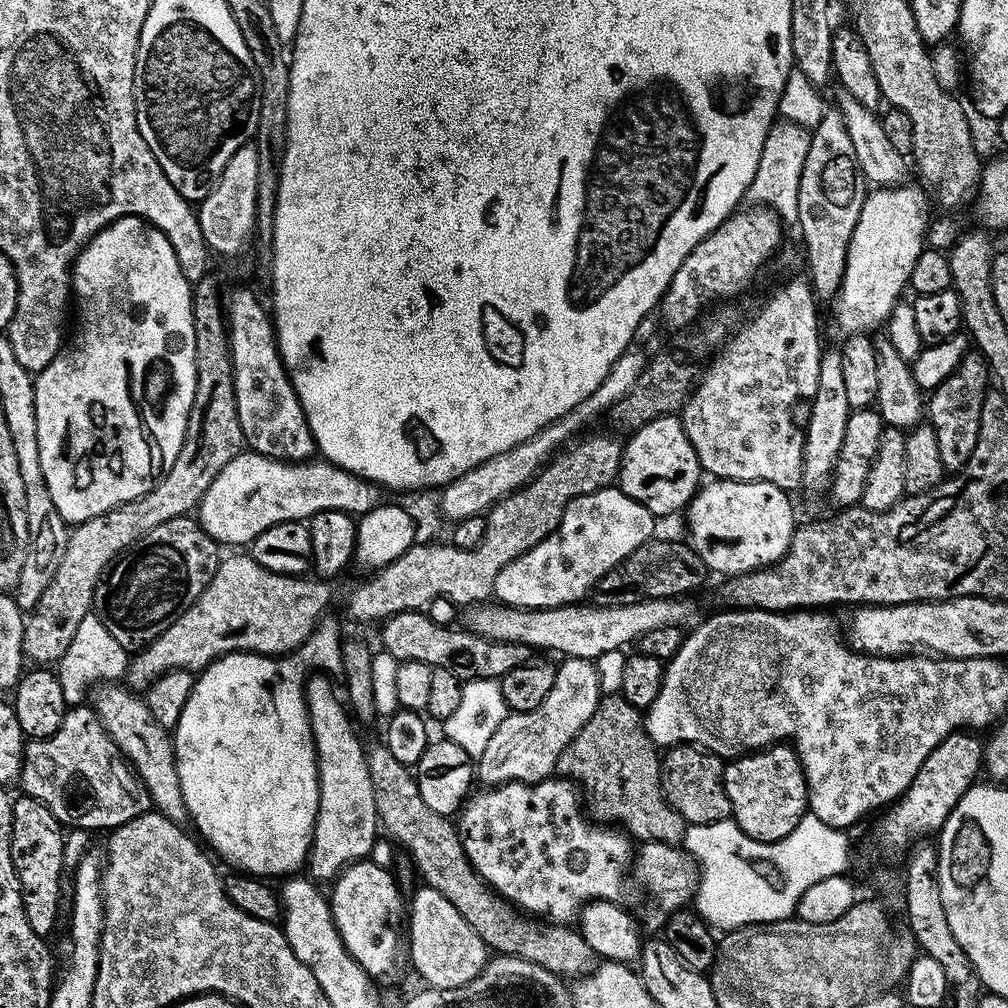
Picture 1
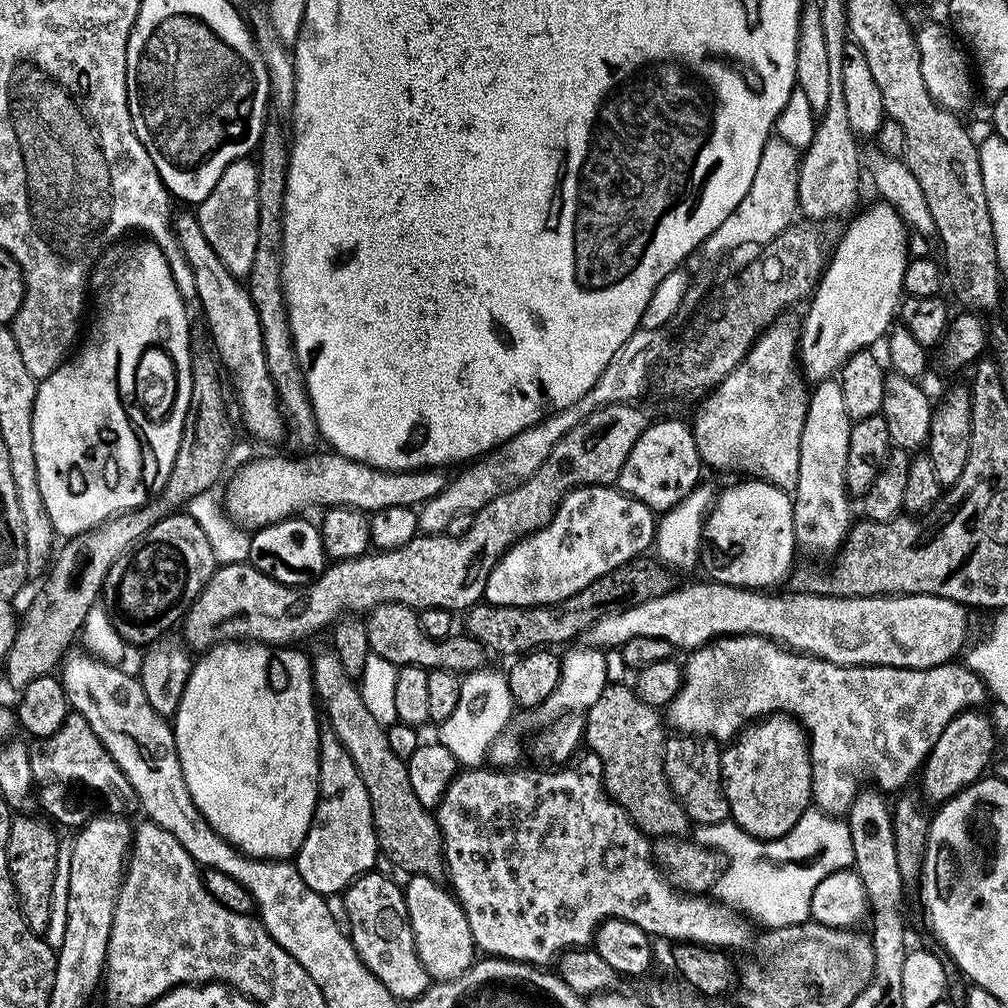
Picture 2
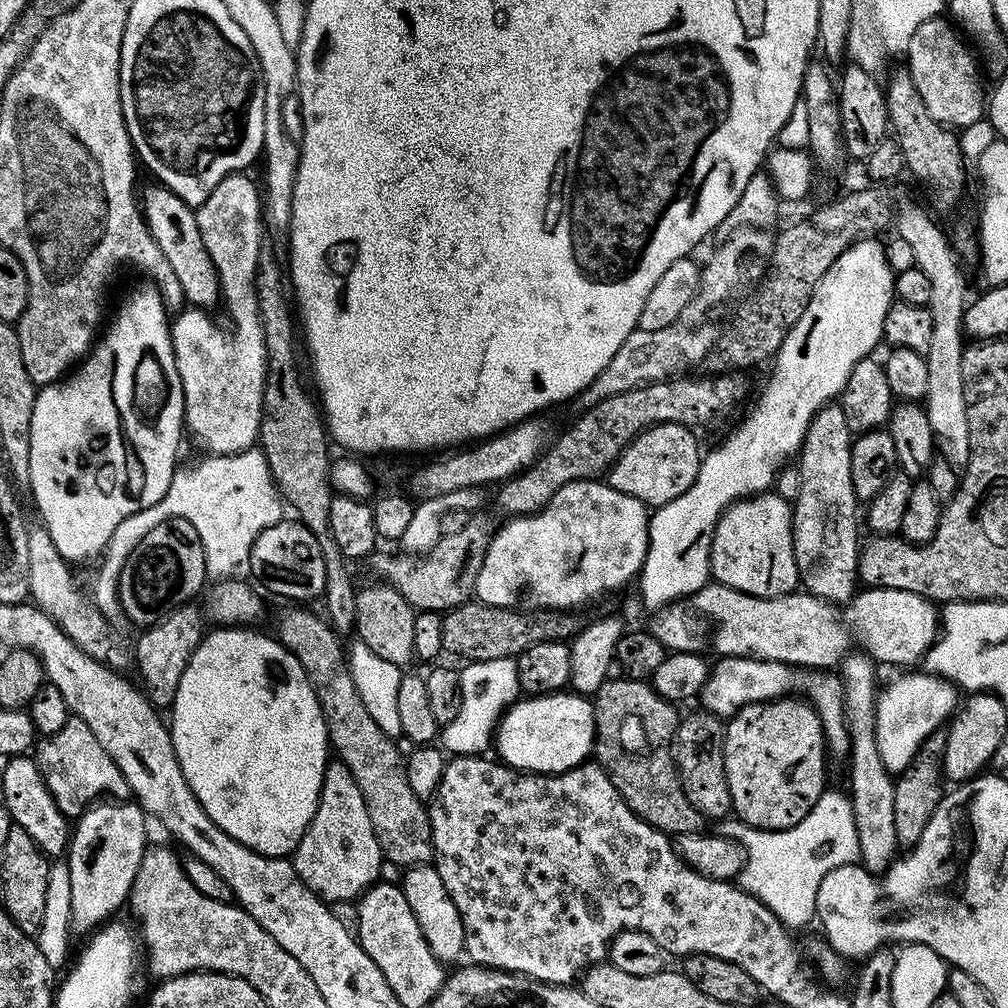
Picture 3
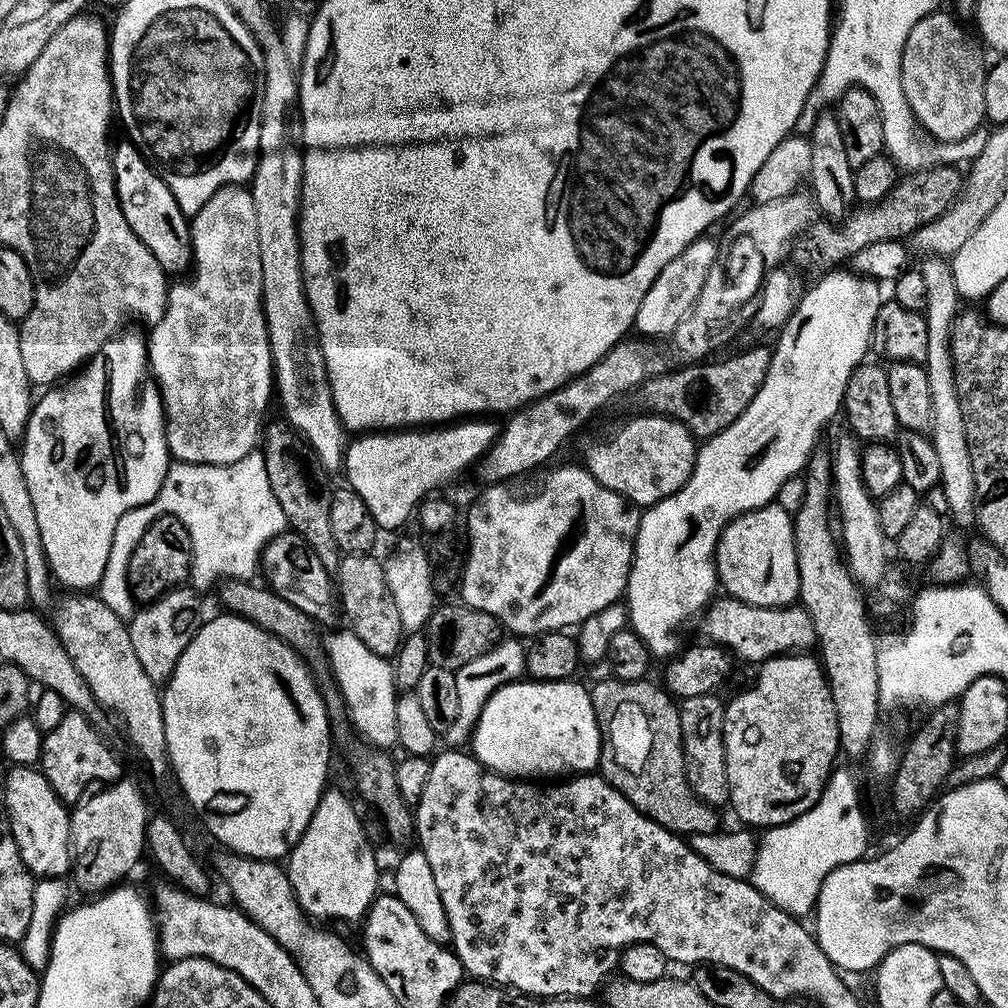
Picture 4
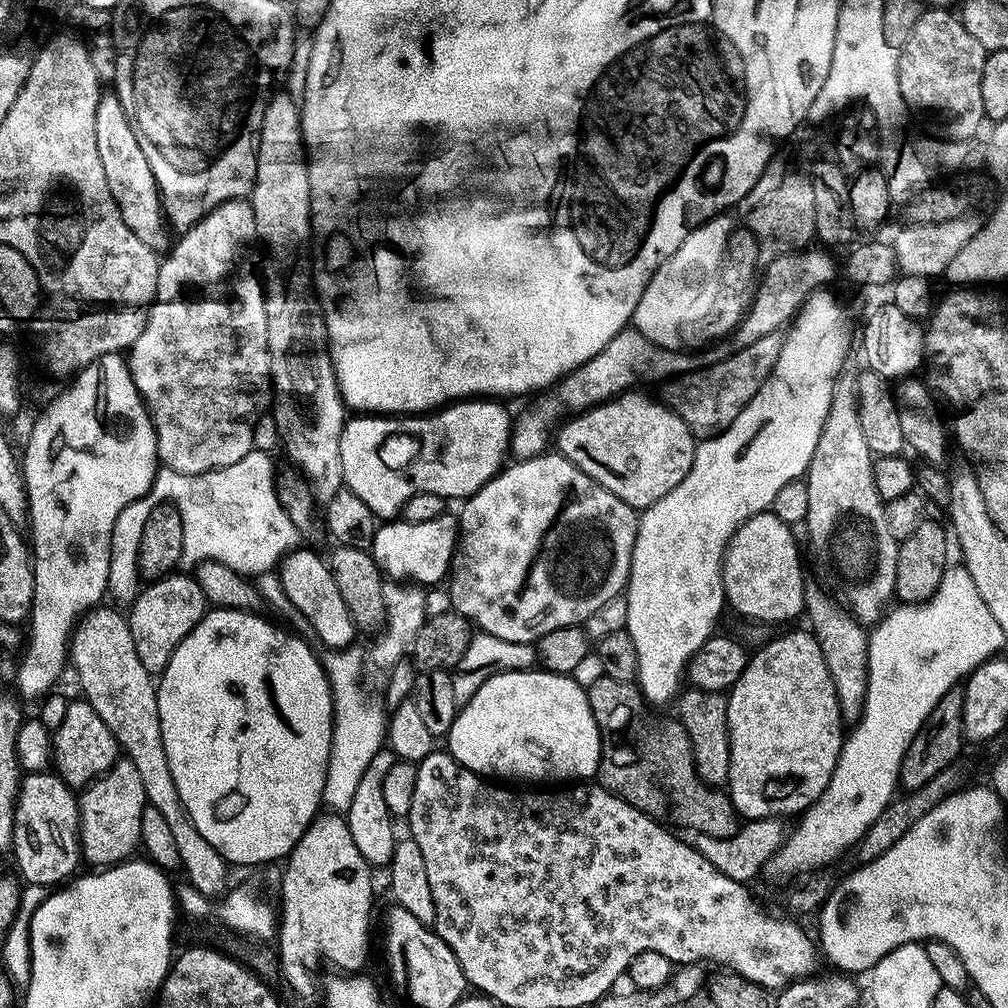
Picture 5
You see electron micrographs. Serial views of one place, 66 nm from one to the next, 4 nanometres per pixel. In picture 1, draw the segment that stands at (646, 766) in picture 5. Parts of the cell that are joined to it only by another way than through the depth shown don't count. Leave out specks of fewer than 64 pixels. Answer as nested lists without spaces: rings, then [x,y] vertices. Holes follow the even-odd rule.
[[[604,694],[601,695],[600,705],[594,710],[594,714],[590,714],[586,726],[578,730],[576,737],[558,758],[556,772],[567,774],[575,781],[582,793],[587,815],[593,821],[603,822],[608,826],[622,826],[623,831],[636,842],[657,840],[680,846],[684,842],[686,825],[683,818],[672,809],[670,802],[666,802],[664,792],[660,789],[661,759],[657,745],[653,744],[644,728],[641,709],[630,706],[630,702],[626,702],[619,694]]]

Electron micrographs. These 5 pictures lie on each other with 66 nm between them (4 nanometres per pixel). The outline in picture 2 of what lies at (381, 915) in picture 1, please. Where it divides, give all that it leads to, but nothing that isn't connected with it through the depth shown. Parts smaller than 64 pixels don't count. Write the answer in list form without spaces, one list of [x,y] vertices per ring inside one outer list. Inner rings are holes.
[[[373,870],[364,872],[352,885],[344,889],[342,899],[344,899],[344,912],[348,915],[346,931],[352,945],[356,947],[356,953],[362,958],[362,962],[371,970],[374,978],[378,978],[378,982],[382,982],[382,986],[386,986],[386,990],[390,990],[390,994],[396,997],[397,1001],[411,1002],[417,1000],[426,991],[430,979],[416,952],[404,891],[405,889],[400,884],[398,886],[390,877],[383,876],[380,870]]]

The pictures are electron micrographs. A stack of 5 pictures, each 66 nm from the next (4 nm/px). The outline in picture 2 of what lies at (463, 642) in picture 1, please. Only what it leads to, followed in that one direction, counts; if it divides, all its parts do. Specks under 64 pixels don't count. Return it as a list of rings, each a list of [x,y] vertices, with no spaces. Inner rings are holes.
[[[380,604],[377,608],[367,613],[366,623],[368,626],[368,647],[371,655],[378,658],[386,658],[386,660],[394,665],[403,666],[413,664],[414,666],[422,666],[429,670],[434,668],[445,668],[457,674],[467,674],[470,672],[479,672],[485,667],[486,649],[484,645],[478,643],[475,638],[467,634],[453,634],[444,640],[434,640],[426,635],[420,625],[419,615],[413,609],[405,606],[405,604]]]

